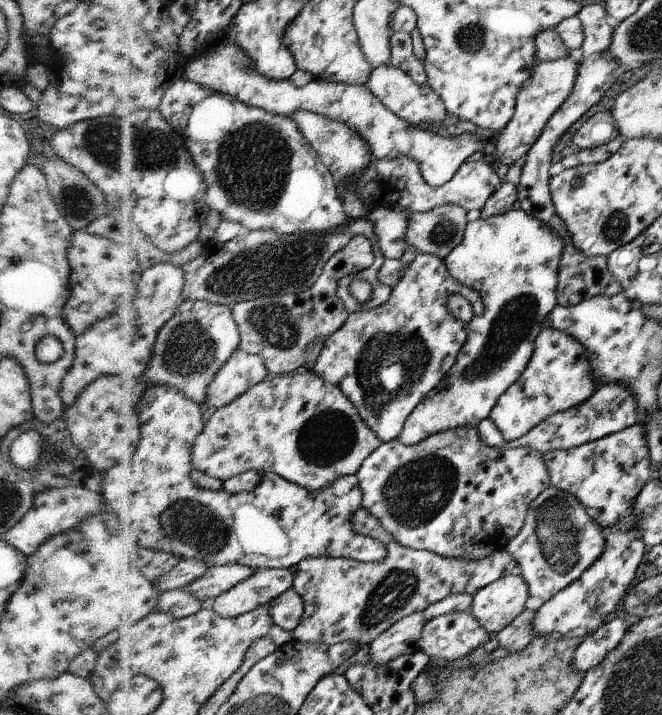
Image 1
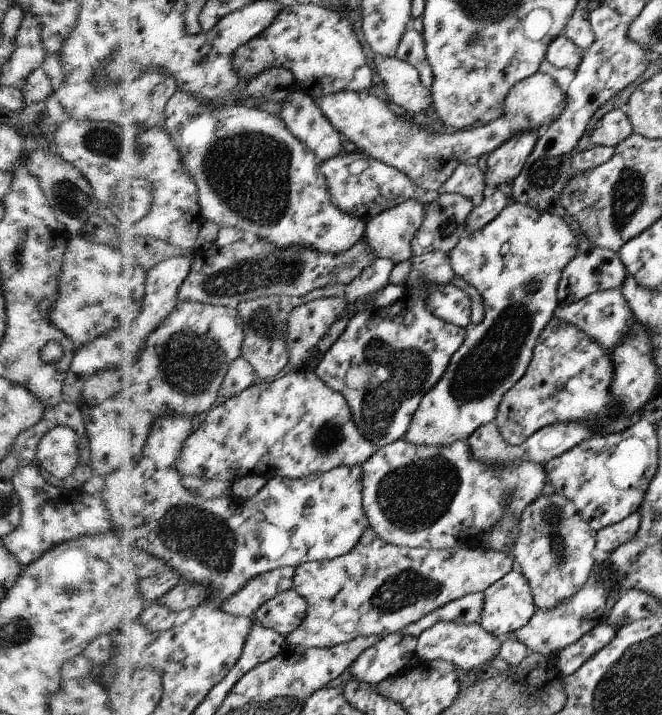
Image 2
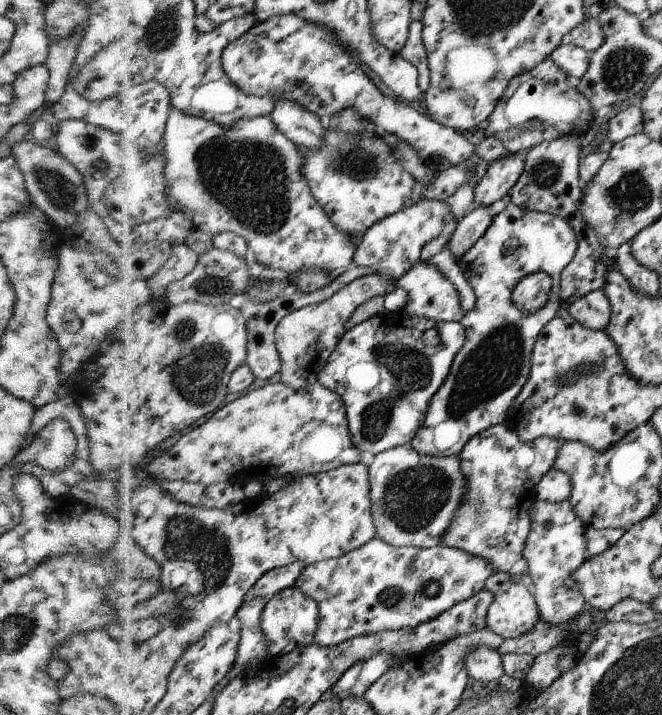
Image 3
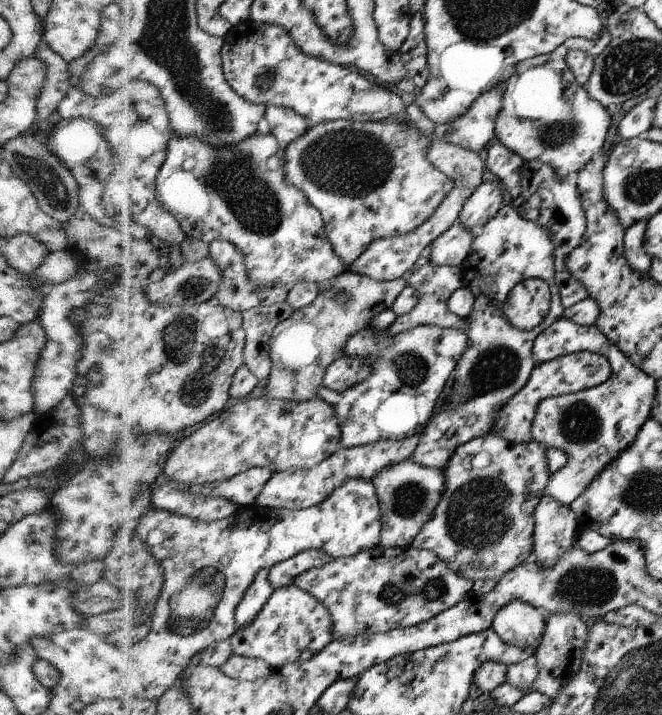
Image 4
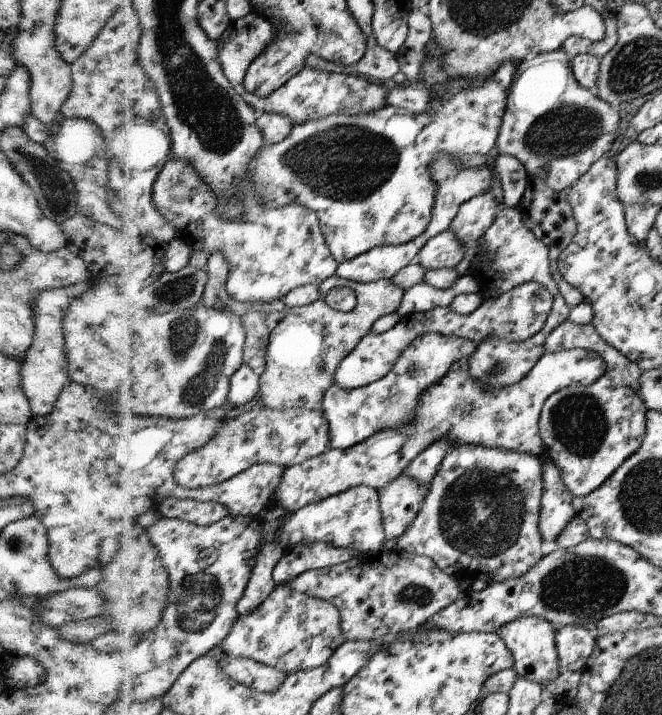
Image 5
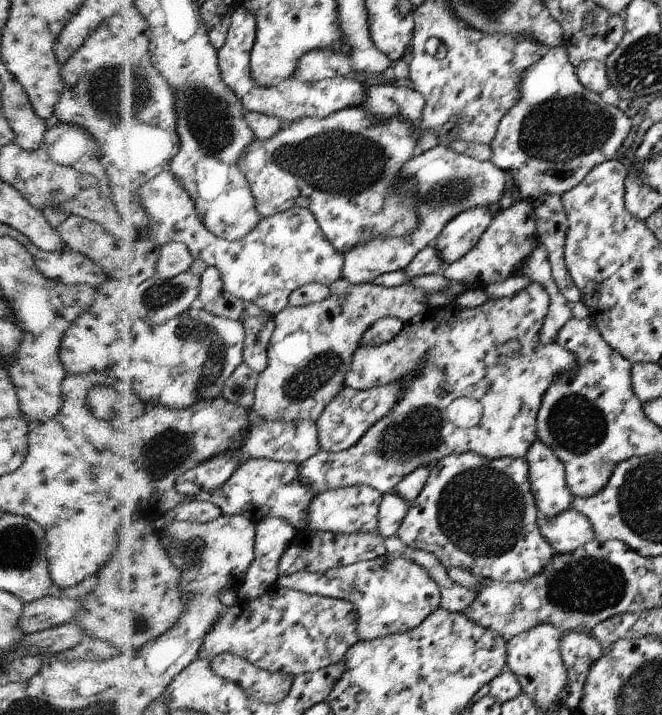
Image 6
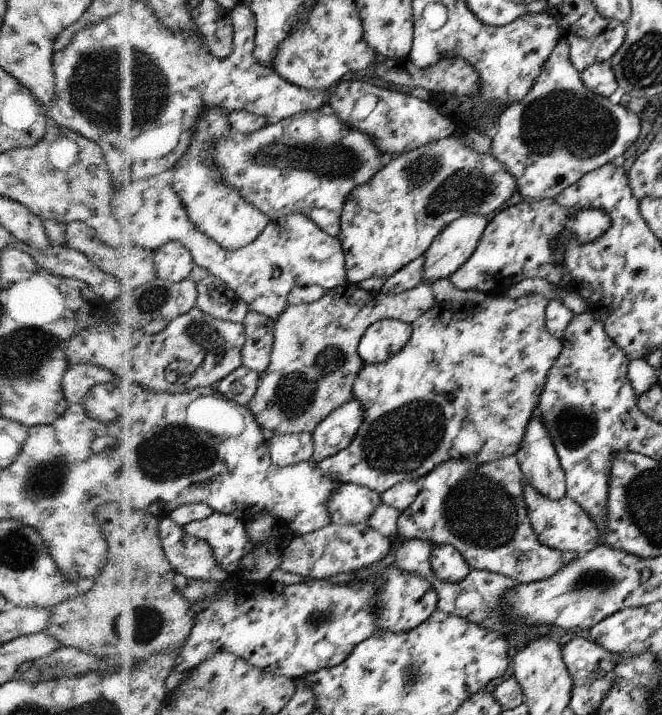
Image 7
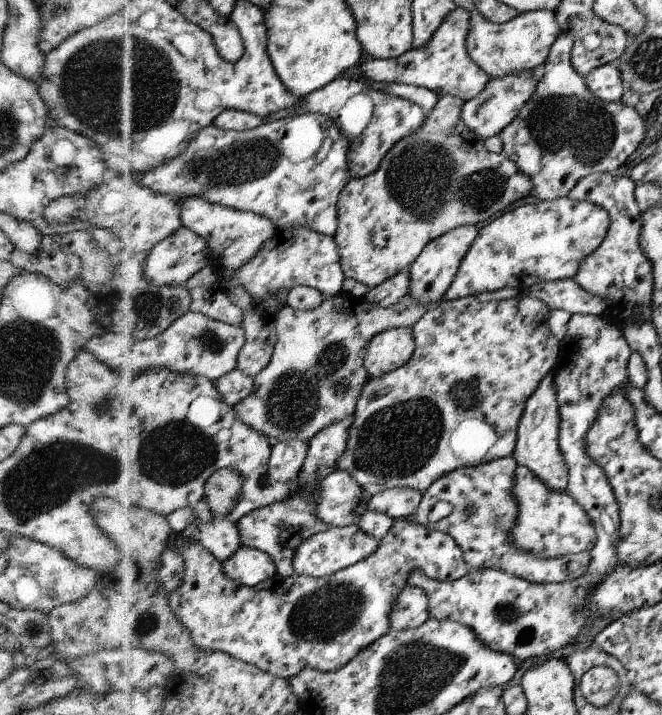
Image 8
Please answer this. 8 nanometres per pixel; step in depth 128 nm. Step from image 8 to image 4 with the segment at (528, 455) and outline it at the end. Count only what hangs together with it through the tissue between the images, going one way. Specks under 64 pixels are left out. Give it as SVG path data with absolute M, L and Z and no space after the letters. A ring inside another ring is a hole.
M543 494L535 508L535 545L532 548L532 559L542 563L552 563L560 558L560 554L572 548L579 536L578 520L571 507L560 503L552 495Z

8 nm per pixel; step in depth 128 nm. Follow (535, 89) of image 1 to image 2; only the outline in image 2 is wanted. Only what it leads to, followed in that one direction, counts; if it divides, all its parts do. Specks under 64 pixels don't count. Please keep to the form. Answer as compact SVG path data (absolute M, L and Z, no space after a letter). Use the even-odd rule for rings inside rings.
M535 130L513 135L492 150L487 156L483 173L485 186L495 188L505 182L509 184L524 168L525 161L535 148L539 132Z

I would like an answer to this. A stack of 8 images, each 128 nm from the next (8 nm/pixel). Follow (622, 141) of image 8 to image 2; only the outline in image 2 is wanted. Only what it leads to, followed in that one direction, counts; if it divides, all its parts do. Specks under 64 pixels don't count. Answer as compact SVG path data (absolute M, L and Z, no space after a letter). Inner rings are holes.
M536 71L512 86L504 101L507 115L476 128L456 130L453 134L426 133L404 123L399 116L395 116L395 109L389 103L369 94L369 91L358 93L341 90L318 98L315 102L352 146L366 152L371 158L378 158L387 166L396 167L397 171L411 179L415 187L434 191L449 178L457 164L465 162L467 158L490 153L513 135L547 128L548 124L560 117L566 98L551 75Z

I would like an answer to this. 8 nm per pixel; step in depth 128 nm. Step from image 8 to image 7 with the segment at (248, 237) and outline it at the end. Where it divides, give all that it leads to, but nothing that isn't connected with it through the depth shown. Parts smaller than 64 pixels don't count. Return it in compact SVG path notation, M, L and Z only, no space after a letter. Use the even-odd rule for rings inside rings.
M217 107L207 108L194 126L194 139L188 153L173 170L173 187L184 200L193 224L227 250L236 251L249 246L267 228L271 218L246 201L235 187L224 182L224 175L216 168L216 142L224 140L234 130L229 112Z

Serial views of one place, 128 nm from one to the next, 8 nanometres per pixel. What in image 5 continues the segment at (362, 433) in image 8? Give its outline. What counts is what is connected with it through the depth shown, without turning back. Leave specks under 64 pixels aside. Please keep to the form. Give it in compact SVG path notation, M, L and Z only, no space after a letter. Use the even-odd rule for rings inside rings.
M527 281L497 297L485 299L472 313L466 315L449 310L448 306L435 307L422 313L405 314L387 332L376 335L369 331L368 336L339 365L335 373L336 387L360 388L383 378L399 360L400 354L423 333L468 339L475 346L487 337L496 337L508 343L527 340L543 328L551 306L552 294L549 290L538 282ZM585 349L551 351L548 355L541 356L539 362L533 365L532 370L517 384L490 389L480 382L474 381L472 375L468 373L470 356L461 357L460 360L454 362L443 377L421 392L416 413L406 425L378 430L367 440L347 450L334 449L330 446L323 454L285 470L280 489L277 489L276 492L279 506L294 513L308 504L321 502L359 485L373 487L376 491L383 489L389 482L395 481L403 470L411 464L412 460L422 450L425 450L425 447L432 445L439 439L451 439L455 446L472 444L539 456L543 453L543 444L539 435L539 416L544 401L556 390L571 385L587 386L594 383L606 369L602 358L593 351L586 351Z

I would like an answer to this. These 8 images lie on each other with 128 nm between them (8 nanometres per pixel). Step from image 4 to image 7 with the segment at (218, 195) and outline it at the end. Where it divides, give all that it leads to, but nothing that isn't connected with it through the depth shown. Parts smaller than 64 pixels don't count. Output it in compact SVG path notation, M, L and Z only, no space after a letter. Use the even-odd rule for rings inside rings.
M150 177L131 184L123 183L113 186L110 200L111 214L119 224L119 230L125 235L132 232L135 245L157 250L171 241L181 241L192 251L192 257L198 266L205 268L209 274L219 277L227 286L237 293L240 300L245 301L251 311L267 315L277 320L288 309L287 296L295 286L322 286L327 292L344 285L348 280L344 246L339 236L334 237L304 214L288 214L276 221L271 220L267 228L249 246L236 251L227 250L208 234L203 234L189 218L188 208L174 187L169 186L163 178Z

